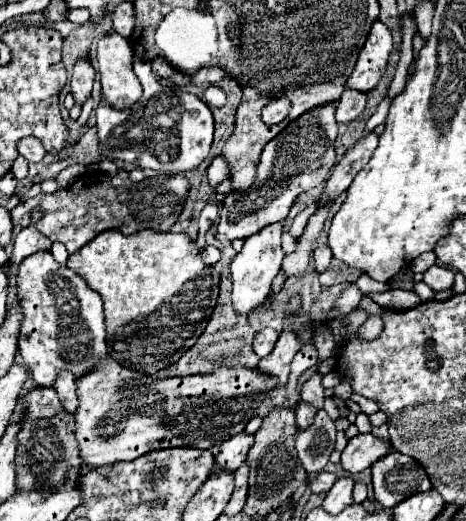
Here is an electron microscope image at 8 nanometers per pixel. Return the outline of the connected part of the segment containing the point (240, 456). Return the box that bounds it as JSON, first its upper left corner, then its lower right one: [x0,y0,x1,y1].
[210,432,254,476]

